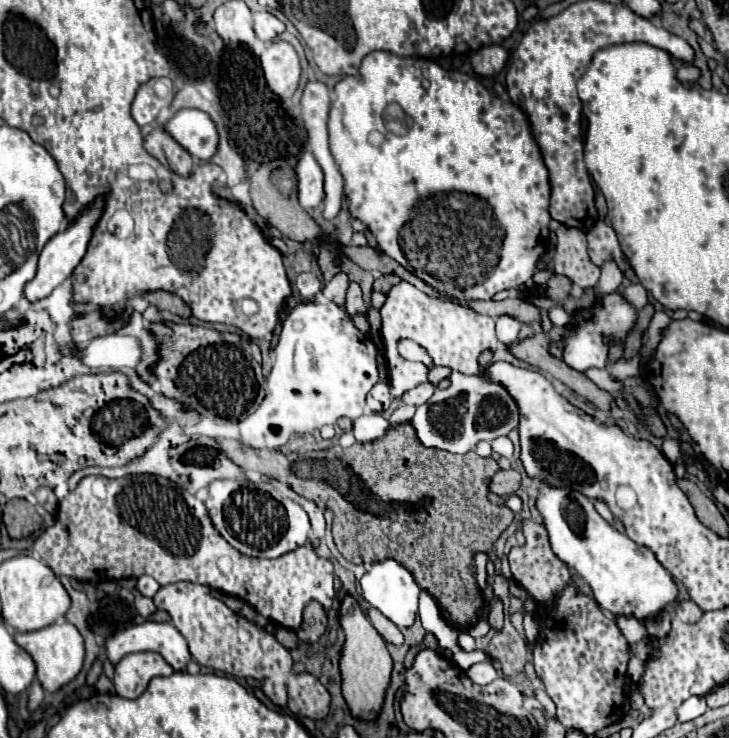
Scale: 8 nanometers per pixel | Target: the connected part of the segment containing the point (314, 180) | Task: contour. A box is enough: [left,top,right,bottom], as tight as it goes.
[295,153,323,209]

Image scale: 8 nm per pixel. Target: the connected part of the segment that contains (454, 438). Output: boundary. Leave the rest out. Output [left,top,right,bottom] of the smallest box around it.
[411,373,519,453]

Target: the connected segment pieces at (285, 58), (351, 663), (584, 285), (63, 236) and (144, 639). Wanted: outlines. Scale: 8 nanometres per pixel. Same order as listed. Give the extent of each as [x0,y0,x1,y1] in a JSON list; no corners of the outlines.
[[261,41,301,99],[339,595,393,719],[553,225,601,289],[25,195,107,301],[105,621,191,671]]

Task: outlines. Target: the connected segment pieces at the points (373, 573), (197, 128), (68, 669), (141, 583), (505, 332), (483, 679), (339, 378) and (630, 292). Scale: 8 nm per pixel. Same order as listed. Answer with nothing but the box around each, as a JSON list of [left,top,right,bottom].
[[361,559,421,627],[165,109,219,161],[15,621,85,691],[137,575,159,597],[497,315,521,345],[465,663,497,685],[241,301,379,449],[627,285,647,311]]

